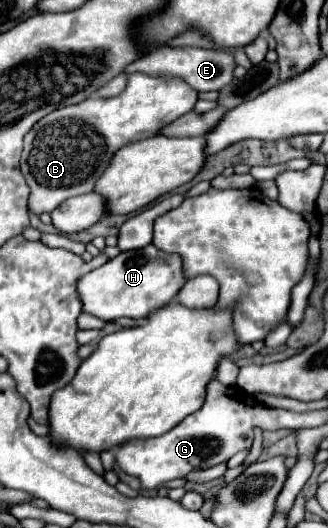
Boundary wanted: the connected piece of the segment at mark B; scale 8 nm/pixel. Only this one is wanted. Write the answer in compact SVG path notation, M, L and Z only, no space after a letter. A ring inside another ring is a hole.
M131 73L127 77L127 87L123 89L123 93L115 97L109 97L109 99L89 97L81 103L67 105L67 107L57 109L55 113L45 115L25 135L25 149L21 155L21 173L31 189L29 209L35 215L43 211L51 213L65 199L93 191L93 185L99 177L97 171L105 169L107 159L111 159L111 155L117 149L121 149L127 143L155 135L163 125L169 125L177 117L193 111L197 99L199 99L197 91L191 89L181 77L157 77L157 75L147 75L147 73Z

